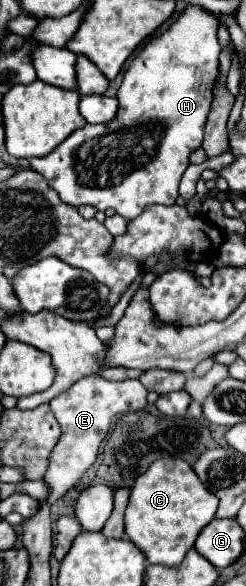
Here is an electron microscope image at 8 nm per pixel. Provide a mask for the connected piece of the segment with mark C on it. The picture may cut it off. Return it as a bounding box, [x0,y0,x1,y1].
[125,456,219,566]

